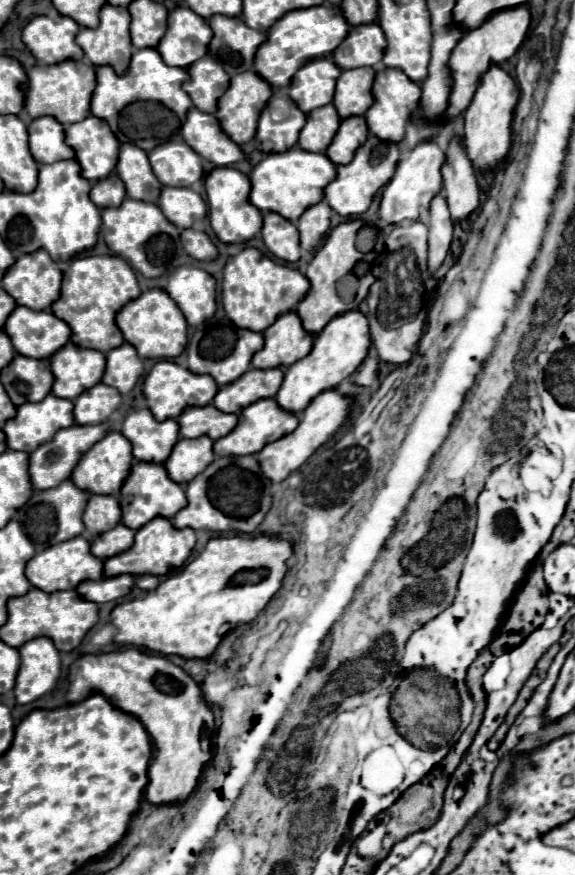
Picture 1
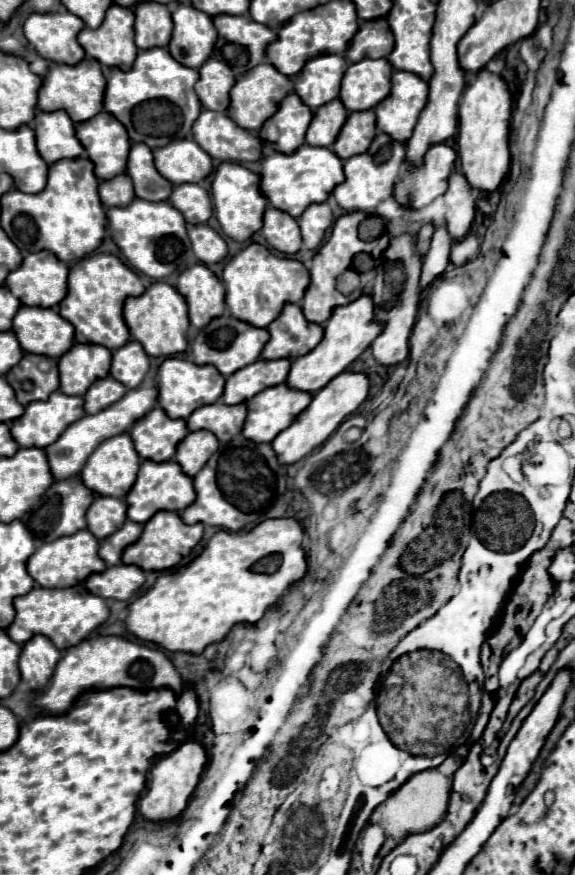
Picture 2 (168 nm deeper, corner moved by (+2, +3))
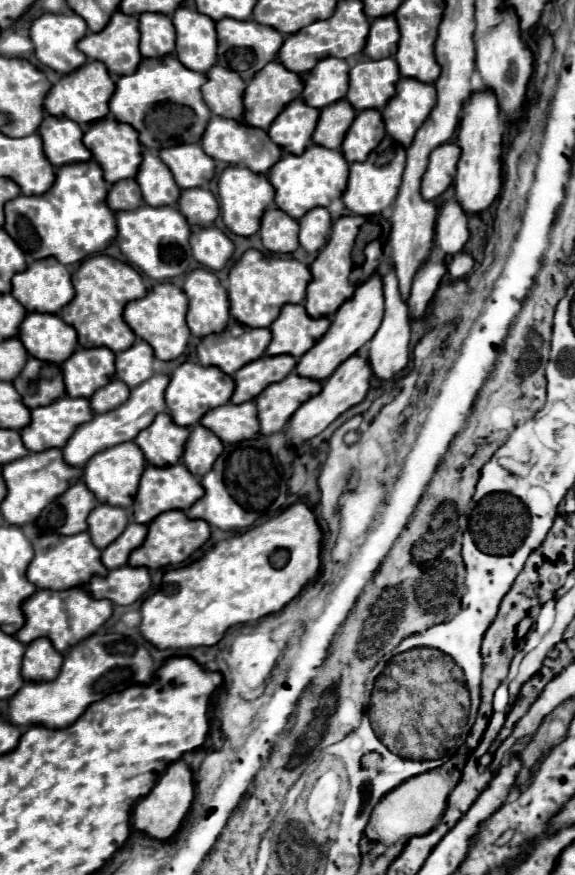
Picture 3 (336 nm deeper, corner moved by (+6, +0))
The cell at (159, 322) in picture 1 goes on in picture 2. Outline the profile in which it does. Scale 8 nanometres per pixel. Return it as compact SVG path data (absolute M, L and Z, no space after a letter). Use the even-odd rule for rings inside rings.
M158 281L152 283L140 297L130 297L124 305L126 325L136 341L140 341L150 357L170 357L182 353L188 347L188 307L186 299L176 287Z

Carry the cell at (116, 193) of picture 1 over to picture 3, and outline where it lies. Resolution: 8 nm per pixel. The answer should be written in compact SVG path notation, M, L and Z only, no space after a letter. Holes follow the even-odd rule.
M132 178L112 184L108 198L106 198L106 204L114 212L138 208L138 204L142 204L142 194L138 192L138 184L134 184Z

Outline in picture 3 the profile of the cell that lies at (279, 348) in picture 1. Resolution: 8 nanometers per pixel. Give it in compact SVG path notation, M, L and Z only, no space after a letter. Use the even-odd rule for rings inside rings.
M286 304L270 326L272 342L266 354L290 354L294 358L300 358L324 336L328 326L328 318L310 318L302 304Z

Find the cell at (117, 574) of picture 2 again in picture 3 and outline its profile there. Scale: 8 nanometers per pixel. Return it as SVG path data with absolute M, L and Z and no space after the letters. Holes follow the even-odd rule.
M122 566L110 570L106 576L92 576L90 594L94 598L106 598L114 604L128 606L142 598L150 588L148 568Z

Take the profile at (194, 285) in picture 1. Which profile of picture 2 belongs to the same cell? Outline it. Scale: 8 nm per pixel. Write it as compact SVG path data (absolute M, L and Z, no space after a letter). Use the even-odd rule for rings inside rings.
M202 263L188 267L176 289L186 297L190 309L190 323L198 329L206 327L224 311L224 283Z

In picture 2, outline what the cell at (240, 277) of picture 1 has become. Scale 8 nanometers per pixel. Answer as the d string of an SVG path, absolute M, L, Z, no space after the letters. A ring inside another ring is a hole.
M252 243L228 261L222 281L226 287L226 305L230 307L232 315L254 327L268 327L280 315L286 303L302 301L310 283L310 273L300 261L276 257L266 247Z

